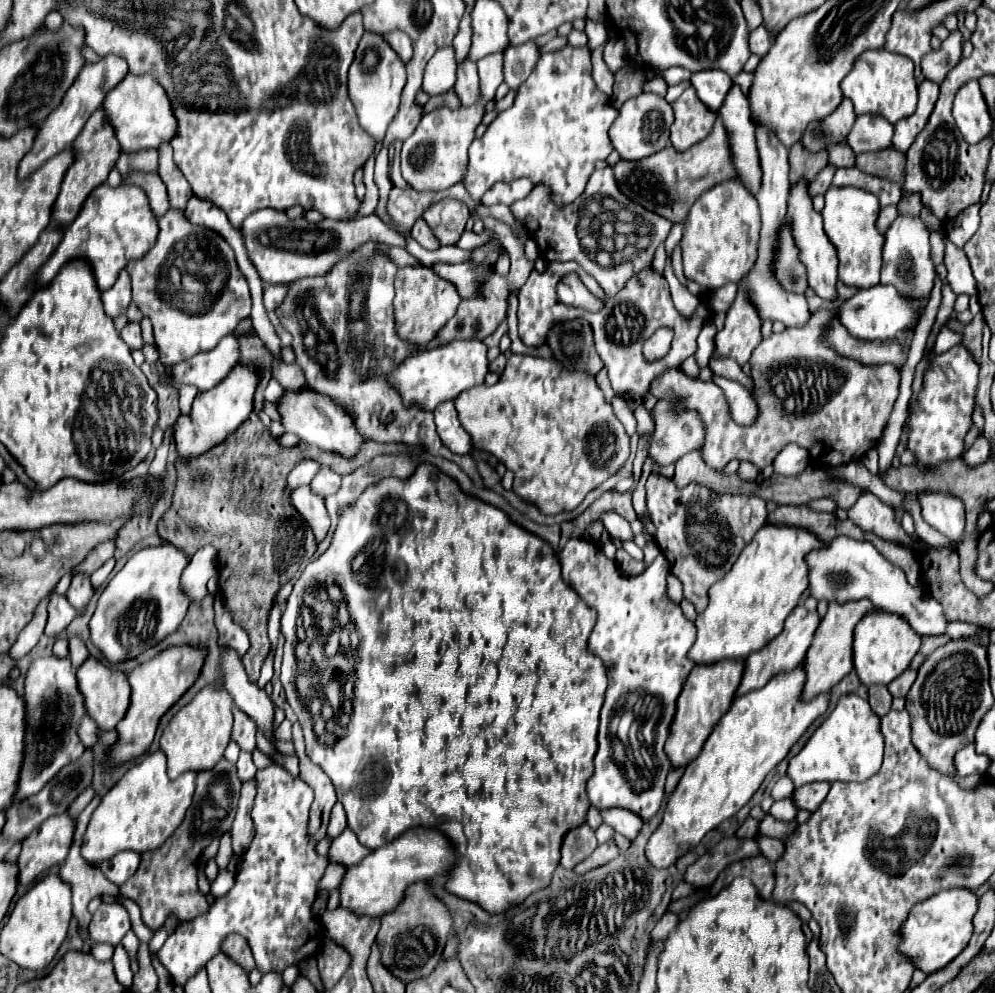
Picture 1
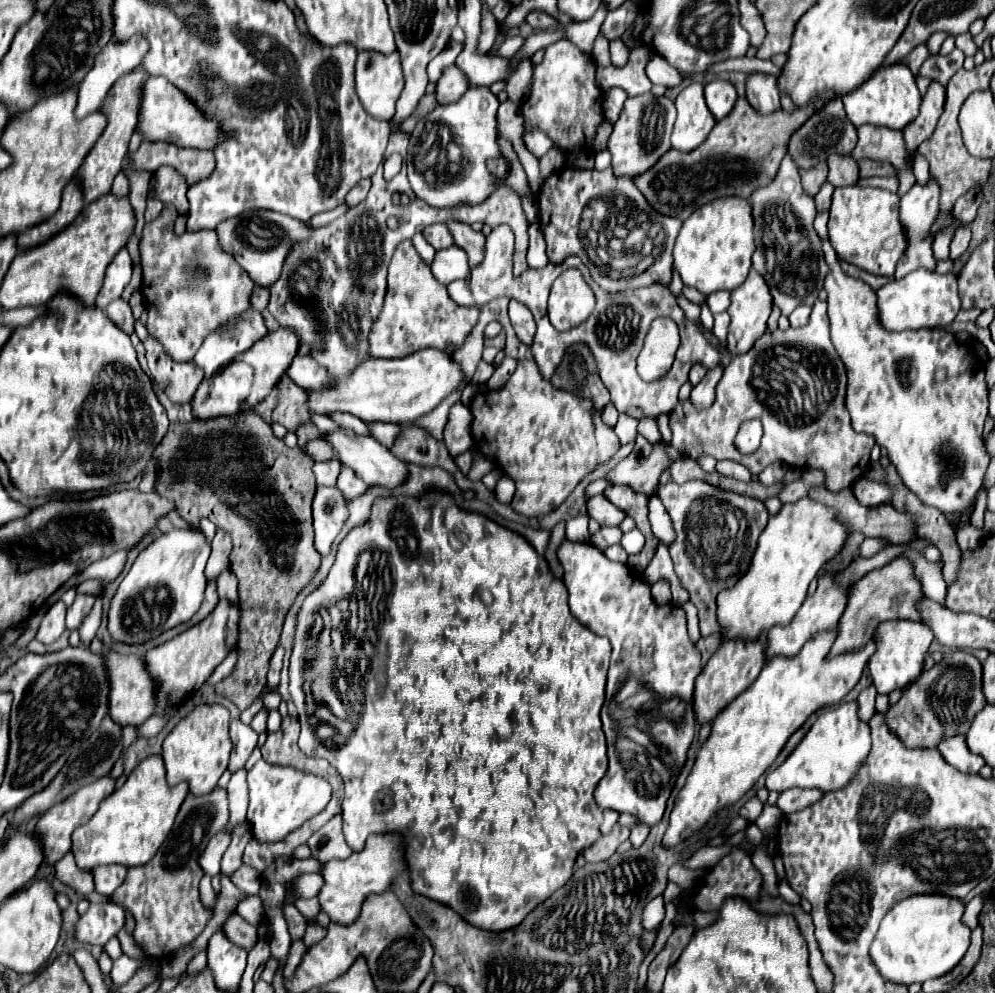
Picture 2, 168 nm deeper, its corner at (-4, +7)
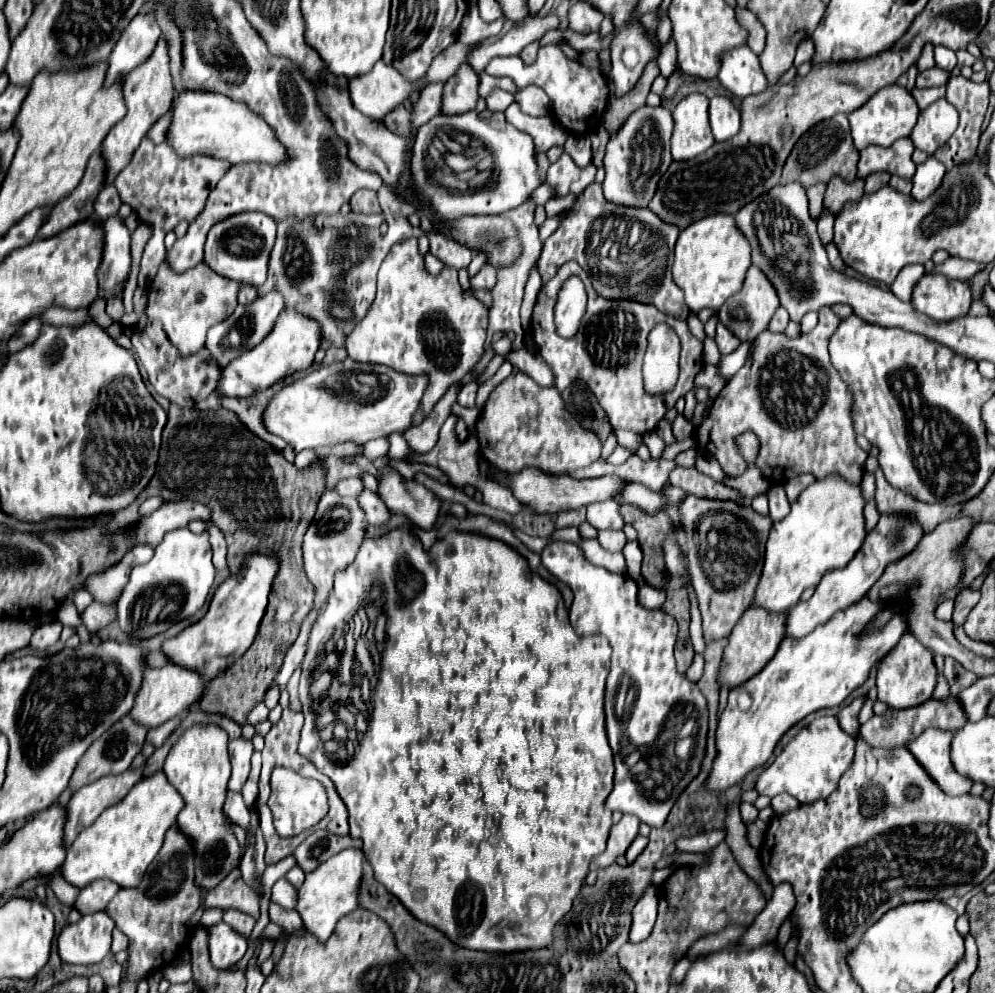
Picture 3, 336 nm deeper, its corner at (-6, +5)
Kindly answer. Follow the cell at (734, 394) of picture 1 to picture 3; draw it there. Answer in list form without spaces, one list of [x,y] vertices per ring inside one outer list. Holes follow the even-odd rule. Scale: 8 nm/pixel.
[[[577,262],[563,264],[559,268],[557,276],[553,280],[549,280],[547,284],[543,284],[543,288],[539,290],[535,308],[533,308],[531,326],[533,326],[533,342],[537,346],[537,352],[553,368],[555,388],[561,392],[575,380],[583,380],[591,388],[591,392],[597,396],[597,400],[599,400],[601,408],[607,412],[611,424],[617,428],[623,428],[623,430],[631,430],[635,434],[653,432],[657,422],[665,416],[665,412],[669,408],[673,408],[675,402],[693,388],[693,380],[701,370],[699,354],[703,354],[703,344],[689,332],[687,322],[683,322],[681,318],[663,314],[663,312],[655,310],[655,306],[639,304],[633,300],[625,300],[623,308],[611,308],[611,300],[601,298],[593,290],[591,282],[589,282],[589,274],[585,274],[585,270],[581,270],[581,266],[577,266]],[[569,276],[581,276],[587,296],[589,296],[589,304],[587,304],[587,312],[581,320],[577,334],[571,340],[565,340],[555,332],[553,308],[557,302],[557,290],[563,286],[563,282]],[[659,322],[665,322],[667,326],[671,326],[681,340],[681,374],[671,392],[647,394],[643,388],[641,364],[643,364],[643,354],[647,348],[647,336]]]

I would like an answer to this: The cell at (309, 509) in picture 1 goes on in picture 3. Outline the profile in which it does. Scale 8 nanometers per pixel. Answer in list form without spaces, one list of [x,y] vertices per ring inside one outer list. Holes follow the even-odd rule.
[[[325,492],[319,500],[319,508],[315,512],[315,518],[303,538],[303,568],[305,568],[305,576],[309,578],[309,582],[315,588],[315,604],[313,610],[321,610],[327,604],[327,596],[333,588],[333,574],[337,570],[345,570],[345,566],[349,566],[353,562],[353,558],[357,556],[357,550],[361,546],[361,542],[365,540],[365,528],[367,522],[363,520],[361,508],[357,506],[357,502],[341,498],[337,492]],[[337,506],[345,506],[349,510],[349,518],[339,518],[335,520],[331,514]],[[329,522],[331,524],[329,524]],[[333,526],[341,526],[341,528],[333,528]]]

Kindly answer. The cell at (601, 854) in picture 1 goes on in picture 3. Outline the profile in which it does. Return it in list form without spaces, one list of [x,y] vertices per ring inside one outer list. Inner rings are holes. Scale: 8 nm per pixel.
[[[623,816],[617,824],[611,826],[607,850],[603,854],[599,854],[593,860],[593,864],[599,868],[613,864],[617,860],[617,856],[623,856],[627,852],[627,848],[637,838],[637,834],[639,834],[639,818],[637,816]]]

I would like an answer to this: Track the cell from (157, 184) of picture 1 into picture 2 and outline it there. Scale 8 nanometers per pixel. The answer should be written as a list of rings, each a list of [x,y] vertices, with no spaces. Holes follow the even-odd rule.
[[[149,196],[147,198],[147,210],[145,210],[145,222],[155,220],[159,216],[161,208],[163,208],[163,202],[157,196]]]

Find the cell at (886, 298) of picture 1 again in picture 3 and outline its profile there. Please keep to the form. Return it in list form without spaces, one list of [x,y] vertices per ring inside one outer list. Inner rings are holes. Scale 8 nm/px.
[[[925,274],[913,290],[913,306],[917,312],[933,320],[955,320],[967,316],[971,306],[971,284],[969,280],[951,280],[943,274]]]

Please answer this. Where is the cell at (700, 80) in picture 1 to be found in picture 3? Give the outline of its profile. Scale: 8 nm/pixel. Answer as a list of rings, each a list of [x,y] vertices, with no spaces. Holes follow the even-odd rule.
[[[715,96],[709,104],[709,124],[715,142],[725,142],[733,138],[741,128],[741,118],[737,106],[727,96]]]

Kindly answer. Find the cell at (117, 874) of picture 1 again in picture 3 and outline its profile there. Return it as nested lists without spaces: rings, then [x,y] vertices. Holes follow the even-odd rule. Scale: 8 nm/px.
[[[97,880],[91,882],[89,886],[85,886],[77,900],[75,900],[75,908],[79,910],[81,916],[85,914],[95,914],[97,910],[103,910],[107,906],[107,902],[119,892],[119,886],[115,882],[109,880]]]

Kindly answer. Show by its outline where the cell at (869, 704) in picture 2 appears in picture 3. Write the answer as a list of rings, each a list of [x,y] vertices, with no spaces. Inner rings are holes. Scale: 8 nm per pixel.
[[[855,698],[851,704],[847,704],[845,708],[841,708],[841,710],[839,710],[839,714],[837,714],[837,720],[839,720],[841,730],[845,730],[845,732],[847,732],[847,734],[851,734],[851,736],[859,730],[857,714],[859,714],[861,706],[863,706],[863,698]]]

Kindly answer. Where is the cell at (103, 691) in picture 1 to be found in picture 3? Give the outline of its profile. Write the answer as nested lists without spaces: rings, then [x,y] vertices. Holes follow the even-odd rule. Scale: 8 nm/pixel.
[[[167,664],[163,668],[147,668],[143,686],[135,700],[135,708],[131,710],[129,716],[147,728],[157,728],[157,726],[165,724],[167,720],[171,720],[183,712],[189,712],[193,706],[197,706],[201,702],[201,698],[205,696],[205,686],[207,686],[207,682],[197,672],[175,666],[175,664]]]

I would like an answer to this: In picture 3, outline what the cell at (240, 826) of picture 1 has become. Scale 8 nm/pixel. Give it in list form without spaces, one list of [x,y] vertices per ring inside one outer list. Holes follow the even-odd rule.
[[[231,872],[217,888],[209,890],[203,908],[237,908],[245,914],[259,918],[259,896],[241,880],[241,872]]]

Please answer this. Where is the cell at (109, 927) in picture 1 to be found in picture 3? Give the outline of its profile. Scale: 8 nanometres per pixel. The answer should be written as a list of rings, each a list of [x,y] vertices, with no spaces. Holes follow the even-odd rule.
[[[87,914],[79,922],[69,924],[57,936],[57,950],[65,964],[97,964],[111,950],[111,932],[115,922],[105,914]]]

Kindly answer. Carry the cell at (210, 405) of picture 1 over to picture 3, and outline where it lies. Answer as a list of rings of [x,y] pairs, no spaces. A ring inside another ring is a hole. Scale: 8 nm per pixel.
[[[283,310],[281,318],[277,318],[277,326],[269,332],[269,338],[265,342],[257,344],[253,350],[241,354],[241,358],[229,362],[229,366],[223,368],[223,378],[219,382],[219,392],[223,396],[249,396],[257,390],[267,390],[273,386],[279,378],[307,370],[313,364],[315,352],[321,344],[321,326],[313,322],[313,318],[305,314],[297,314],[297,310]]]

